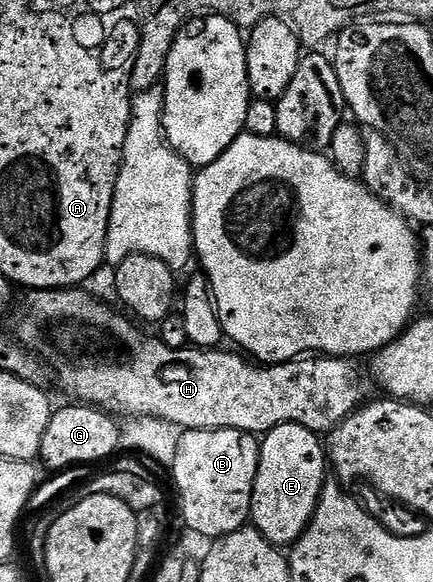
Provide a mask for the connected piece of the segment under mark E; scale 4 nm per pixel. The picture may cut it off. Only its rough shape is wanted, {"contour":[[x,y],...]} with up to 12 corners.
{"contour":[[296,423],[266,432],[250,522],[280,549],[315,516],[325,443]]}

